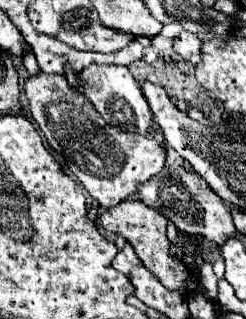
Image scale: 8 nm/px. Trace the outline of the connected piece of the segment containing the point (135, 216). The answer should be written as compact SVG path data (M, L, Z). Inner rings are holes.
M130 199L130 201L122 201L120 205L116 205L98 216L97 222L109 232L128 239L132 243L138 259L144 263L144 267L148 271L152 271L152 275L156 279L160 279L160 283L166 289L188 295L188 281L194 281L194 275L190 275L190 269L186 267L186 263L182 263L182 259L170 255L170 241L166 237L168 219L162 213L158 213L156 209L148 207L146 203L142 203L138 199Z

